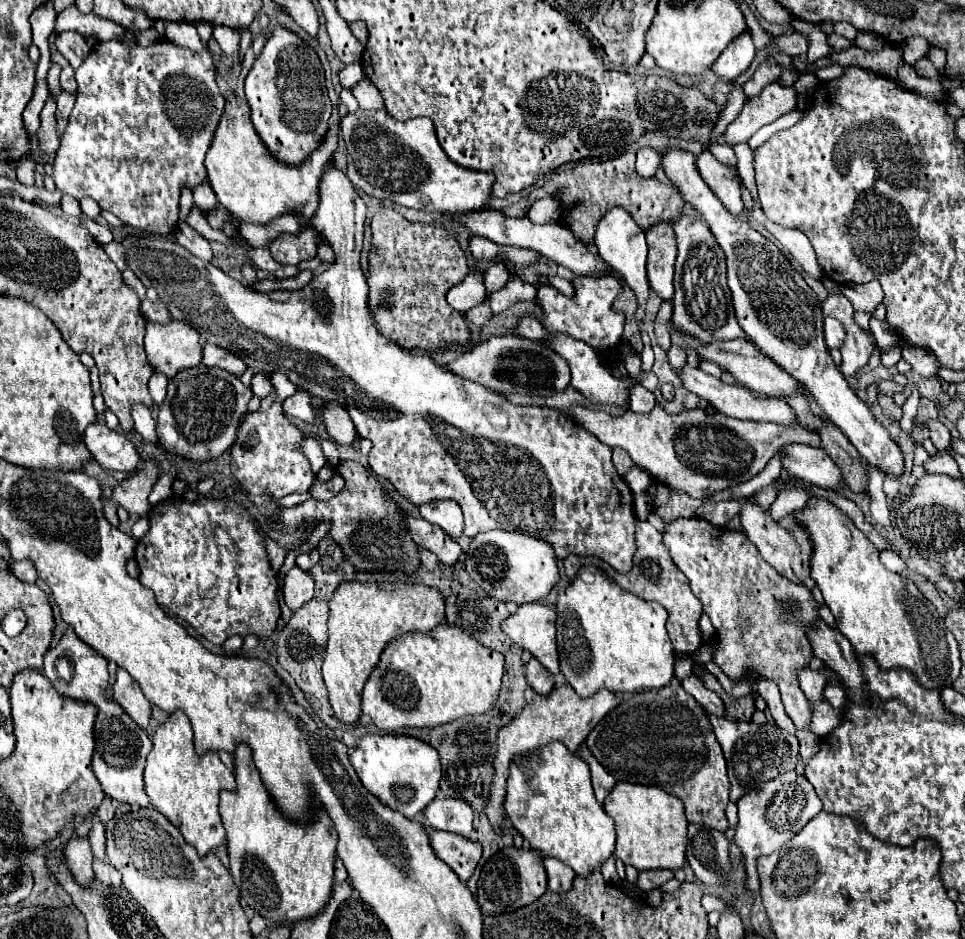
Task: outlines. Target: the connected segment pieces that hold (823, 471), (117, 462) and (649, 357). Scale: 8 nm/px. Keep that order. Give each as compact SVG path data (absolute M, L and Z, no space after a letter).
M790 444L784 450L786 450L782 462L784 468L790 470L800 480L834 492L838 492L840 486L844 484L842 470L822 448L812 448L806 444Z
M92 422L84 432L84 444L92 452L92 458L108 470L134 472L140 456L134 444L120 432L110 430L104 422Z
M642 331L640 332L642 342L644 342L644 350L640 352L642 356L642 372L650 372L652 370L652 364L654 364L654 352L652 352L651 341L649 335Z

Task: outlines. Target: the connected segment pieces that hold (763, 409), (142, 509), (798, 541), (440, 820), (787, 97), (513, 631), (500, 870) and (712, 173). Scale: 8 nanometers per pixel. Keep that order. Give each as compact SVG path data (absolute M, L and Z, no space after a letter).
M684 366L684 370L678 374L684 382L684 386L698 394L700 398L704 398L706 402L710 402L718 412L732 416L732 418L740 418L740 420L766 420L766 422L774 422L780 426L802 426L794 414L794 410L790 408L790 404L782 398L768 398L768 396L758 396L748 392L748 388L738 386L738 384L724 384L720 378L708 376L706 372L702 372L700 368L694 366Z
M144 460L142 466L130 478L126 478L122 484L114 486L114 498L104 500L104 512L106 512L108 522L116 528L120 526L120 520L116 516L118 504L124 506L128 512L146 516L152 508L148 502L148 496L152 492L152 486L160 478L160 474L162 474L162 468L158 466L156 460Z
M744 504L742 512L740 512L740 520L742 520L742 530L748 536L748 540L758 548L760 556L772 568L776 568L776 572L780 572L780 576L788 578L790 582L804 584L808 590L812 590L816 586L816 582L810 578L812 544L810 544L806 532L800 526L796 526L796 522L792 522L788 516L784 516L780 522L774 522L770 518L770 512L756 504Z
M434 798L424 810L424 818L436 830L454 832L466 838L474 830L474 810L468 802L456 798Z
M772 82L758 96L744 102L738 118L726 126L722 136L728 146L748 142L758 128L772 124L776 118L792 112L794 108L796 90L792 86L780 86L778 82Z
M540 602L522 604L502 622L502 630L524 650L536 656L554 676L560 674L556 648L556 612Z
M502 848L490 856L482 868L478 880L478 904L484 914L512 912L522 906L532 904L546 892L546 870L542 864L542 854L526 848Z
M704 150L696 158L696 168L698 168L702 180L708 184L708 188L724 204L724 208L730 214L740 216L742 196L740 196L740 180L738 180L736 168L720 164L708 150Z

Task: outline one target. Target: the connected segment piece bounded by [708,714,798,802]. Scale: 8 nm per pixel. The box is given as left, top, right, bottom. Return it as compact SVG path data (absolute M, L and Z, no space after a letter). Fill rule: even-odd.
M708 714L712 730L724 750L724 758L728 762L728 778L730 778L730 800L738 802L738 798L752 788L756 788L760 782L772 780L778 772L794 770L796 766L796 754L798 754L798 738L782 728L778 728L774 722L766 722L762 726L754 722L740 722L740 720L728 720L724 716L712 716Z

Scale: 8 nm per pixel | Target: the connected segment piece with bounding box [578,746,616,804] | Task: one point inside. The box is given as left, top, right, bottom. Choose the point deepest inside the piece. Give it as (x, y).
(603, 782)

